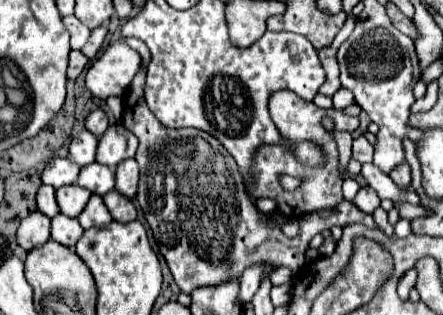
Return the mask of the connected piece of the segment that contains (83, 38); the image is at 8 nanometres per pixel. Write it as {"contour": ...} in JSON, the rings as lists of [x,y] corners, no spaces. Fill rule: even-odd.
{"contour":[[[65,16],[65,18],[63,18],[63,24],[67,26],[67,30],[69,30],[69,34],[71,34],[71,48],[73,48],[73,50],[81,50],[83,44],[87,42],[91,30],[89,30],[85,24],[81,24],[75,16]]]}

